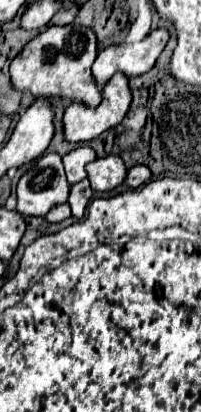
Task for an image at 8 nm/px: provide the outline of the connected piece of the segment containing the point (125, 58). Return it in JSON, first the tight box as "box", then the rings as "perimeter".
{"box":[93,29,167,87],"perimeter":[[[153,29],[139,43],[113,43],[105,47],[99,51],[99,57],[93,63],[93,77],[97,85],[103,87],[117,71],[125,73],[127,77],[147,73],[161,55],[167,39],[167,29]]]}

